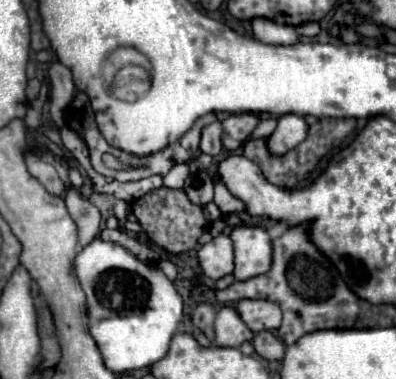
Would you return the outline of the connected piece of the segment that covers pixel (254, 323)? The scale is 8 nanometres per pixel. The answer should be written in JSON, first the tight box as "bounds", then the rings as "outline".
{"bounds":[236,299,282,331],"outline":[[[244,299],[236,305],[242,321],[254,331],[274,331],[282,323],[280,307],[272,301],[258,301],[258,299]]]}

